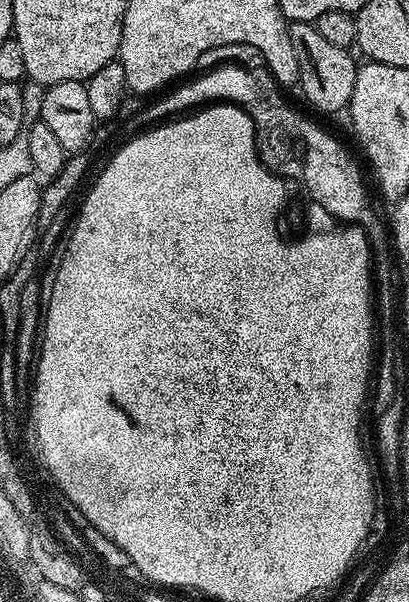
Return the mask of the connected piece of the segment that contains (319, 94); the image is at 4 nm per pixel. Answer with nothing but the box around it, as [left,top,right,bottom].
[289,22,357,111]

